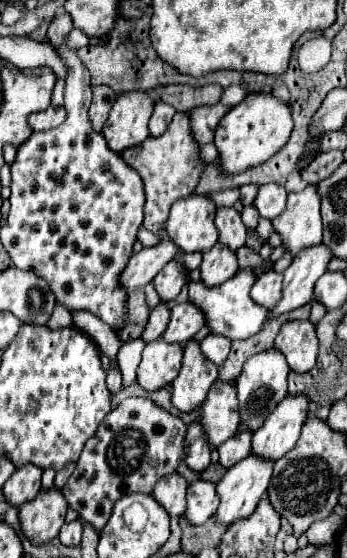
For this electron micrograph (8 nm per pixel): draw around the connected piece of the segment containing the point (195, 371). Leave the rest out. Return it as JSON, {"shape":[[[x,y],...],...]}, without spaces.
{"shape":[[[190,340],[184,346],[180,374],[172,382],[172,404],[182,412],[198,408],[206,400],[208,390],[216,378],[216,364],[200,352],[200,344],[196,340]]]}

